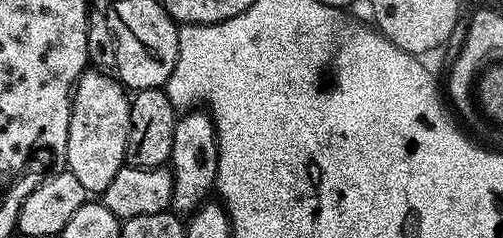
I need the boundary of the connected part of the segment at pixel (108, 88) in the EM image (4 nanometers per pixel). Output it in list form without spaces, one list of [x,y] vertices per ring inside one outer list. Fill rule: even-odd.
[[[87,70],[74,85],[70,101],[66,168],[88,194],[100,194],[127,163],[130,100],[125,87],[102,70]],[[127,95],[127,96],[126,96]]]

